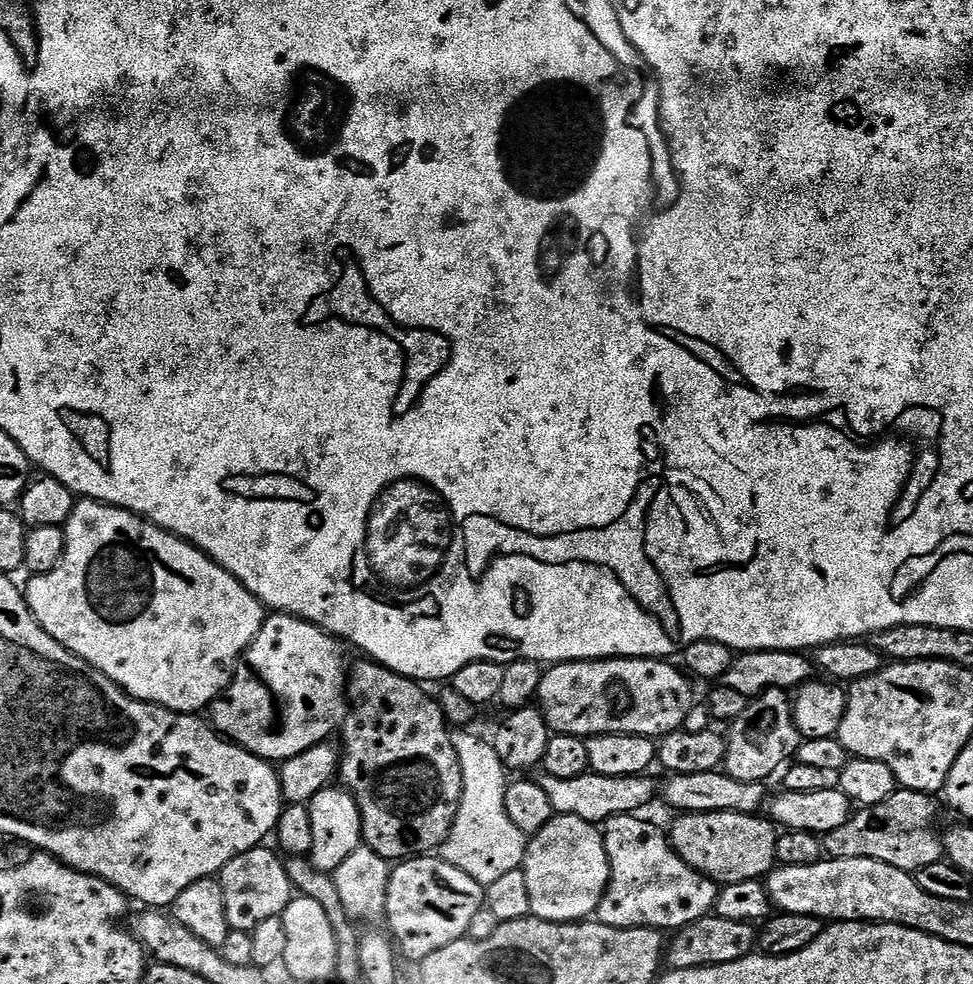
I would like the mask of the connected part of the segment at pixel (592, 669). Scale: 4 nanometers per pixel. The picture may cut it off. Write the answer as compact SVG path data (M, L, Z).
M623 658L553 664L542 678L538 707L544 713L544 720L548 723L549 729L557 736L669 736L671 732L683 729L686 714L690 714L694 707L693 681L679 667L676 669L672 664L675 663L667 659Z

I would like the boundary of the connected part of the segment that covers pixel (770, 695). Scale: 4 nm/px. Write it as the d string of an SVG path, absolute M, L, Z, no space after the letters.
M777 688L755 697L746 706L746 710L742 710L739 718L731 721L727 728L728 745L722 768L730 778L742 783L768 782L776 771L779 773L795 757L802 743L795 722L793 701L788 692L782 692Z

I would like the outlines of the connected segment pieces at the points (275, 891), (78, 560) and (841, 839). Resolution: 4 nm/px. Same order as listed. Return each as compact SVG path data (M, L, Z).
M261 846L246 854L238 854L238 858L231 860L218 873L229 929L251 933L260 923L266 922L266 918L283 916L286 906L293 900L294 889L292 879L288 877L288 865L273 852L268 846Z
M77 499L68 523L63 525L63 529L64 537L68 541L59 567L45 576L32 576L28 588L26 587L26 599L36 621L54 638L54 642L66 646L66 650L82 658L88 663L89 669L106 674L106 678L110 678L123 692L127 692L136 700L156 704L159 708L169 708L170 711L181 714L203 713L203 708L205 711L228 687L232 675L236 673L236 665L239 664L241 656L252 645L252 639L264 625L266 609L260 603L260 599L250 594L250 590L242 582L238 582L234 574L218 566L218 562L214 562L200 548L195 548L189 540L170 534L165 528L159 528L125 508L115 508L103 504L101 500Z
M900 788L878 806L853 811L845 824L823 837L824 851L834 860L874 858L886 862L886 866L898 866L898 870L913 874L926 866L939 864L945 859L945 854L941 829L936 829L936 800L935 795L927 792Z

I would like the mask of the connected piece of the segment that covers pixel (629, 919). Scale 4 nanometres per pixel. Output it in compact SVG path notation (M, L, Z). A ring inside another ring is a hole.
M636 814L616 816L603 825L610 878L595 919L615 928L679 930L709 915L716 906L716 881L694 870L673 850L665 833L640 819Z

